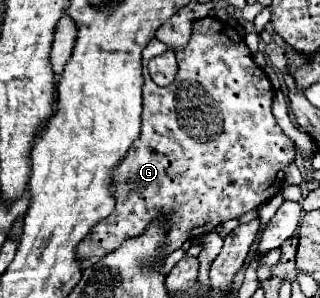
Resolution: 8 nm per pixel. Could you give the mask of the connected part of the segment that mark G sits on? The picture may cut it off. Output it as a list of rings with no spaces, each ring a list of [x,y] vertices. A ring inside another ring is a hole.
[[[217,18],[195,20],[191,42],[187,46],[175,48],[179,72],[173,84],[161,88],[147,74],[147,62],[169,50],[163,42],[153,38],[143,50],[143,114],[145,124],[137,142],[127,152],[127,158],[115,170],[115,210],[99,226],[95,226],[87,237],[77,246],[79,260],[99,260],[107,252],[117,250],[129,236],[139,236],[143,230],[157,218],[167,222],[165,246],[159,258],[169,256],[179,250],[185,240],[199,238],[201,234],[211,232],[215,226],[239,218],[269,198],[273,198],[279,188],[285,184],[285,168],[295,158],[295,146],[289,136],[283,134],[279,124],[271,114],[273,86],[265,72],[253,62],[251,50],[239,36],[239,32]]]

